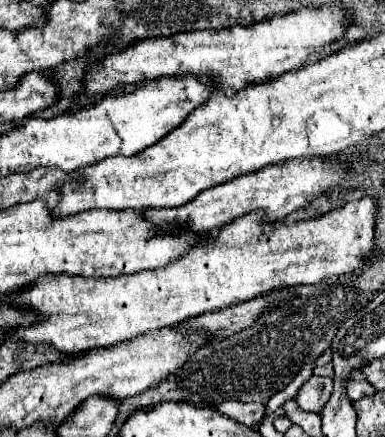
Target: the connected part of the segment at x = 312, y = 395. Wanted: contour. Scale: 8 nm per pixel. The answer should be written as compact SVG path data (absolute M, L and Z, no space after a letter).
M312 376L308 382L304 382L296 394L296 404L306 412L318 412L326 406L332 394L332 378Z

